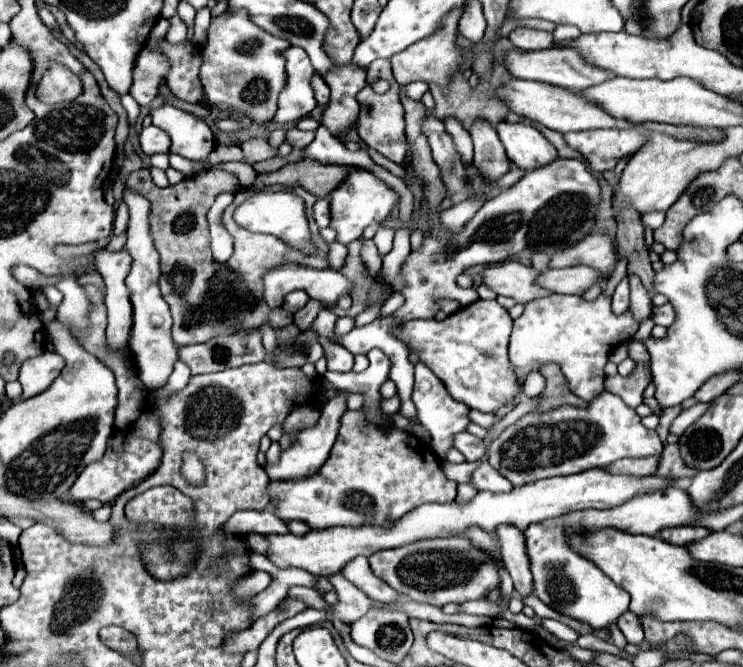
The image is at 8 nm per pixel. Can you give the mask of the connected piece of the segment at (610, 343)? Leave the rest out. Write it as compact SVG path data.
M604 291L594 301L586 301L580 295L550 295L550 297L534 299L524 305L524 313L514 321L508 351L520 383L524 383L524 377L530 371L538 371L542 363L554 361L560 365L568 389L580 399L592 401L604 391L604 365L608 361L608 353L612 353L618 345L630 341L636 331L638 331L638 321L634 319L634 315L630 311L616 315L611 308L611 297L608 297Z

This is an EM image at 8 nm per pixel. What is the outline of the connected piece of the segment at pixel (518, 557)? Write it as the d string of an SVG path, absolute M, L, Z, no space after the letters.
M510 525L498 527L496 535L500 537L502 561L508 573L512 575L516 597L524 601L526 597L532 595L532 573L530 573L530 563L526 555L526 539L520 531L516 531L516 527L510 527Z

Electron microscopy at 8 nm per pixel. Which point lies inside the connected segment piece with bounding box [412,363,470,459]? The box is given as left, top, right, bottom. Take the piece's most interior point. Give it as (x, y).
(443, 417)

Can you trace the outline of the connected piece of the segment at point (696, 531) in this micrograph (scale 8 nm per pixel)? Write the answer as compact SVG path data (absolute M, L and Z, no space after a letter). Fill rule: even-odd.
M682 525L682 527L666 527L660 531L660 537L672 545L688 545L692 541L698 541L706 537L710 531L706 527L694 527L694 525Z

